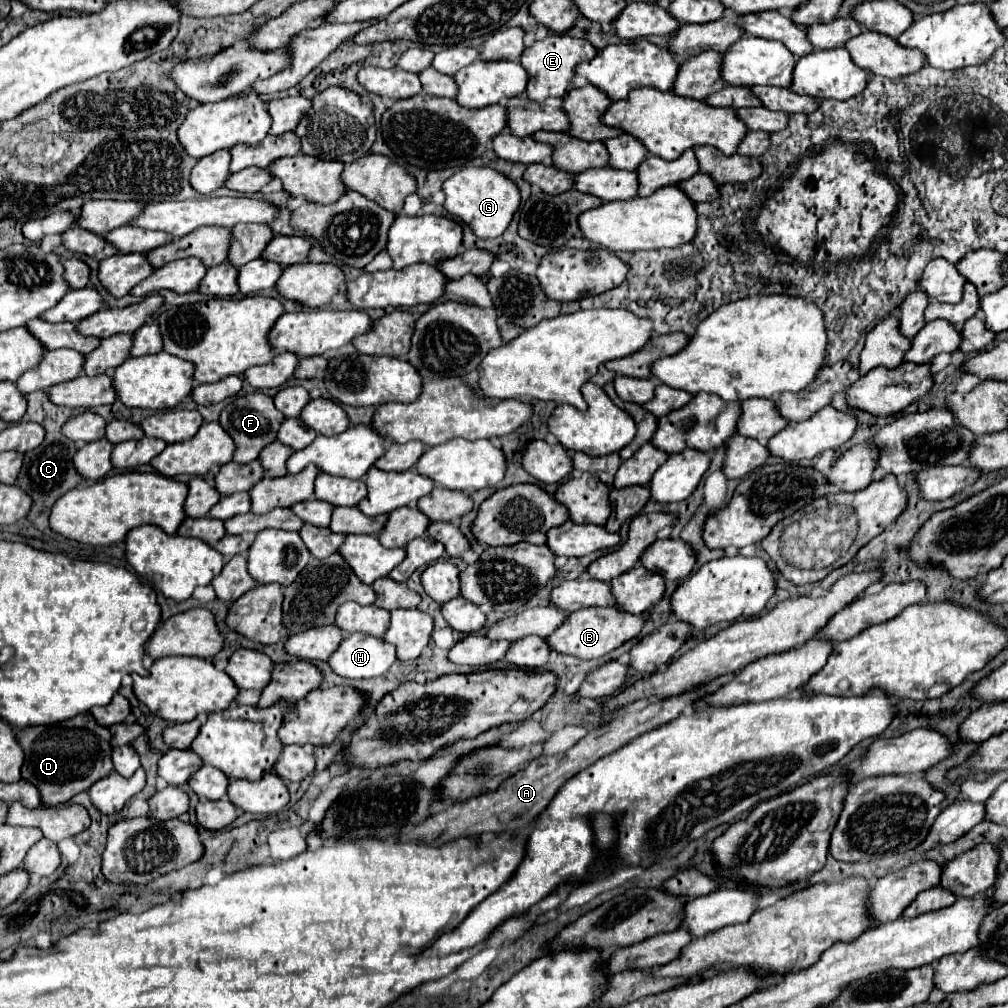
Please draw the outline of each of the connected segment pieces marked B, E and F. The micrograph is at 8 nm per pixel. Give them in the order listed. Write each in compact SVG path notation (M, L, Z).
M592 606L592 608L584 608L584 610L576 610L568 616L568 622L564 622L564 626L560 626L556 632L552 632L548 636L548 642L552 646L552 650L560 652L560 654L570 654L582 660L594 660L594 658L602 658L606 654L610 654L612 650L620 648L624 642L636 638L644 626L644 622L648 620L648 612L644 614L632 614L626 610L620 610L616 606Z
M550 34L540 42L534 42L530 48L524 50L520 64L528 70L528 86L526 94L534 102L544 102L546 98L558 96L562 98L570 90L570 82L574 78L574 70L580 62L592 60L598 54L598 50L584 38L570 38L568 34Z
M252 392L246 396L234 398L220 414L220 426L224 426L224 430L236 442L234 460L238 464L248 464L248 462L256 460L258 454L262 452L262 448L266 448L268 444L272 444L276 440L282 422L284 422L284 414L274 406L274 400L262 392Z

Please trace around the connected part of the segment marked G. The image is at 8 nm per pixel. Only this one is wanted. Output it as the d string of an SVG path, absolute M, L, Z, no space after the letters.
M470 166L470 168L458 170L444 182L442 190L446 194L446 202L444 202L446 210L450 214L456 214L466 224L470 224L474 234L480 238L500 236L508 228L516 210L520 208L518 186L508 176L496 172L494 168L486 168L486 166L482 168Z

